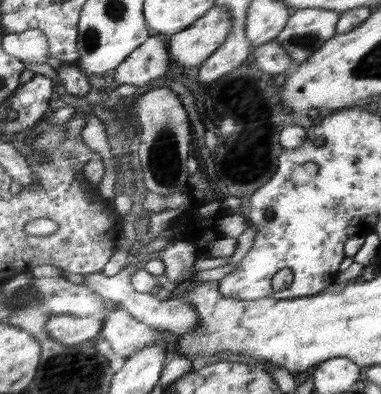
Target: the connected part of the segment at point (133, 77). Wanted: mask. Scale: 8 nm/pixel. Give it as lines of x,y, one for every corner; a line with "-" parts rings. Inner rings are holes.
150,36
119,67
114,68
113,78
120,85
134,87
143,87
153,81
156,84
157,78
163,78
169,70
170,57
167,39
161,42
161,38

